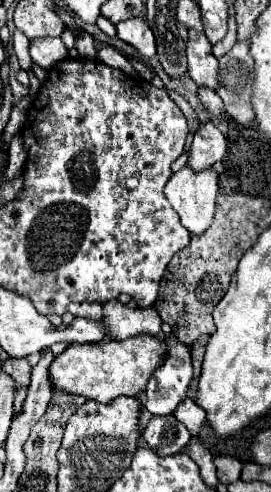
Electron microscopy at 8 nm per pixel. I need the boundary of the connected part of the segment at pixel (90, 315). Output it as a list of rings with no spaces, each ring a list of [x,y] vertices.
[[[74,303],[68,307],[70,313],[74,313],[76,317],[84,317],[84,319],[100,319],[102,317],[102,305],[98,303]]]

